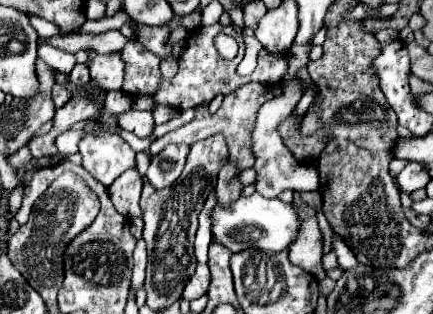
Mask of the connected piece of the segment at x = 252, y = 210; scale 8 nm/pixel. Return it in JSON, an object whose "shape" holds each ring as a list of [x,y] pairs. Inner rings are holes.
{"shape":[[[259,193],[239,197],[229,207],[221,207],[221,203],[217,203],[211,211],[211,237],[233,253],[249,247],[259,247],[263,251],[283,251],[291,245],[291,239],[297,237],[299,225],[301,219],[295,205],[287,205],[279,199],[265,199]]]}

